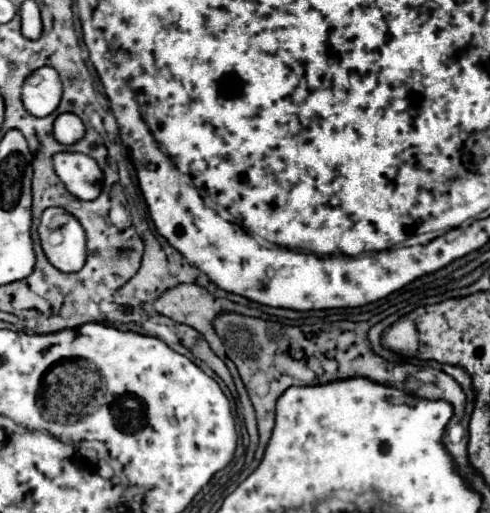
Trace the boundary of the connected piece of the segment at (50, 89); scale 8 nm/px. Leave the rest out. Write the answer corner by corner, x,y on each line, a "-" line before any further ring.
41,67
33,71
23,83
23,107
35,117
51,115
61,101
61,79
53,67

